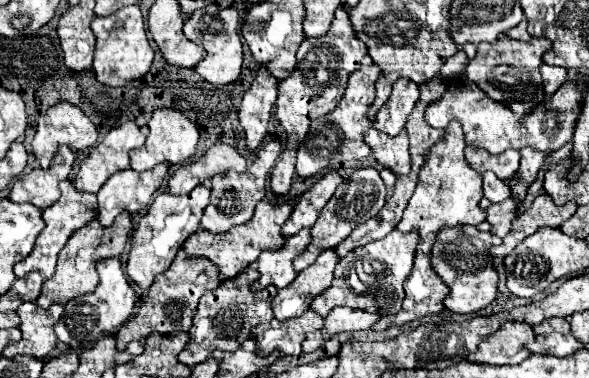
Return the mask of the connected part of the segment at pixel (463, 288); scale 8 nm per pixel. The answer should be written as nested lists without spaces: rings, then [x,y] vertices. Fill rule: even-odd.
[[[454,226],[440,230],[432,248],[432,266],[450,288],[450,294],[444,300],[448,310],[470,314],[484,310],[494,302],[498,294],[498,272],[494,270],[494,258],[488,252],[488,246],[492,244],[500,244],[500,238],[490,232],[480,232],[474,226]]]

